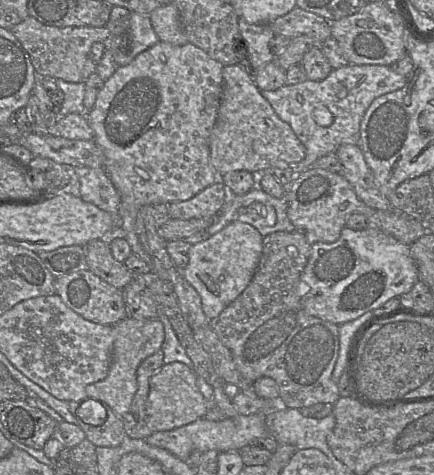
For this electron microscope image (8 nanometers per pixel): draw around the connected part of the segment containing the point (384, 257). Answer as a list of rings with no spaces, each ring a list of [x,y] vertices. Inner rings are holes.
[[[369,225],[367,228],[362,230],[354,230],[345,226],[337,241],[332,243],[317,242],[312,244],[308,262],[300,278],[299,296],[301,305],[308,315],[340,325],[345,322],[354,320],[368,311],[379,308],[391,298],[402,296],[403,294],[409,292],[418,281],[418,269],[414,259],[411,256],[410,245],[397,240],[395,237],[384,233],[374,226]]]

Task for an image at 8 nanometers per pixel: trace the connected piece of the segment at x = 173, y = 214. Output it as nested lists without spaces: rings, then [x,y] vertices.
[[[219,179],[189,200],[170,203],[169,217],[180,220],[215,218],[224,204],[226,196],[225,185]]]

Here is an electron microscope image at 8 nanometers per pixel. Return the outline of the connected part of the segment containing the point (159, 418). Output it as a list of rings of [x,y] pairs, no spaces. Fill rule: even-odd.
[[[181,362],[164,364],[150,378],[150,390],[146,402],[146,424],[152,432],[169,431],[203,418],[209,402],[197,386],[193,369]]]

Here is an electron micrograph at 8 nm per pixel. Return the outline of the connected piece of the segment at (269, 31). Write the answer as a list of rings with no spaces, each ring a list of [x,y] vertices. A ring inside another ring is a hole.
[[[239,18],[238,24],[254,69],[262,68],[276,60],[270,49],[270,42],[276,36],[270,23],[250,24],[245,19]]]

